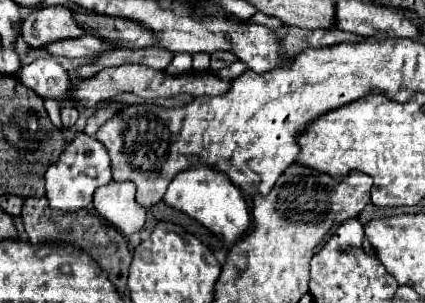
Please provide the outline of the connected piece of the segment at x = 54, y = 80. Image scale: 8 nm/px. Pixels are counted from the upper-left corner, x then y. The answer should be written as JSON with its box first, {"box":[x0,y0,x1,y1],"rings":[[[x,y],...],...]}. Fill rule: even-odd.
{"box":[17,58,77,128],"rings":[[[39,58],[17,72],[17,78],[31,88],[35,94],[43,98],[51,98],[61,108],[63,128],[69,128],[77,122],[77,110],[69,100],[71,94],[71,78],[59,66],[59,62],[51,58]]]}

